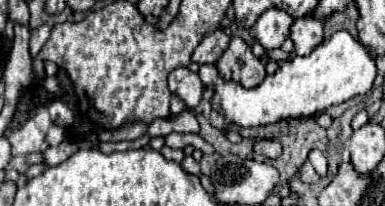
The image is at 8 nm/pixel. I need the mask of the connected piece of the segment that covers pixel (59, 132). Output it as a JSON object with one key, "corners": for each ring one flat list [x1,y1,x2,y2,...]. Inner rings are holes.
{"corners":[[51,124,51,128,47,130,47,140,49,140,49,144,51,144,51,146,59,146,63,138,65,138,65,130,63,130,61,126,57,126,57,124]]}

